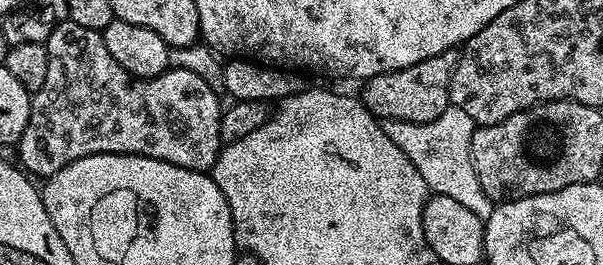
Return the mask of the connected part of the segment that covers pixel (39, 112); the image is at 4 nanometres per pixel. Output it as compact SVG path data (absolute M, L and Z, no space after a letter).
M70 21L57 25L57 29L53 29L47 38L46 45L49 70L45 85L32 94L29 125L25 125L25 133L17 144L18 162L28 176L52 175L65 169L65 165L90 155L144 155L185 169L210 172L221 150L224 108L219 107L216 88L201 81L197 73L171 67L152 79L133 77L121 69L117 61L113 61L113 53L105 49L100 32Z

